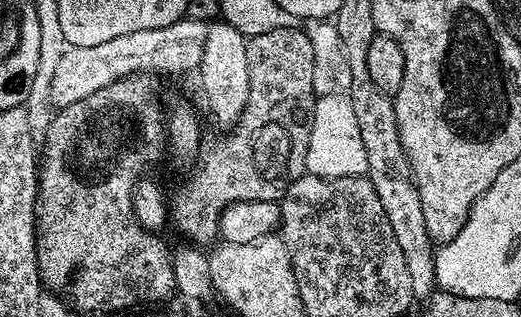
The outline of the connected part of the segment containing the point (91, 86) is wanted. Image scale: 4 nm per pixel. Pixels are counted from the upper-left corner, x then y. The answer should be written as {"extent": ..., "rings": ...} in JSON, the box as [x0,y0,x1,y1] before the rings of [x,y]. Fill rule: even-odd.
{"extent":[50,17,208,108],"rings":[[[186,17],[171,25],[163,25],[163,29],[139,29],[139,33],[127,33],[123,37],[111,37],[111,41],[103,41],[103,45],[83,45],[69,47],[59,60],[59,65],[52,74],[50,102],[54,108],[70,107],[75,101],[83,101],[83,97],[91,97],[91,93],[99,93],[107,85],[132,75],[152,73],[154,76],[179,75],[183,71],[196,72],[201,65],[203,45],[207,41],[208,26],[197,19]]]}

